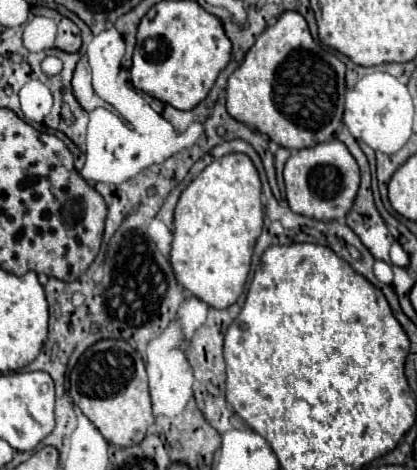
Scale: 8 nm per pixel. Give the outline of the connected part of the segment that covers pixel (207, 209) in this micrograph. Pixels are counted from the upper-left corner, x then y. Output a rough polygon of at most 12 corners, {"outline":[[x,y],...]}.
{"outline":[[251,158],[181,192],[171,264],[211,308],[243,292],[261,228]]}

